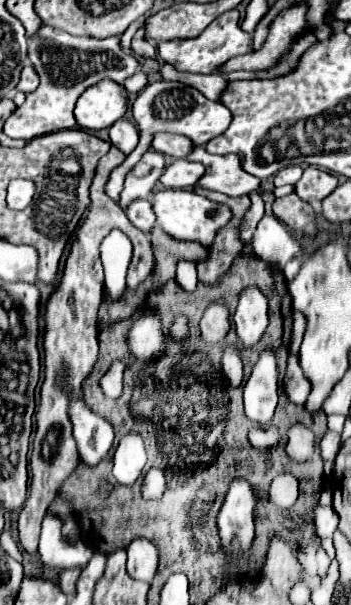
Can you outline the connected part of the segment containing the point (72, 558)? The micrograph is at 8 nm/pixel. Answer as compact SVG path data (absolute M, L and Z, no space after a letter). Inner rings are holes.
M47 511L47 517L43 519L41 529L41 541L37 549L39 563L43 567L85 567L85 563L93 557L93 549L83 543L67 543L61 535L61 521L53 515L53 511Z

